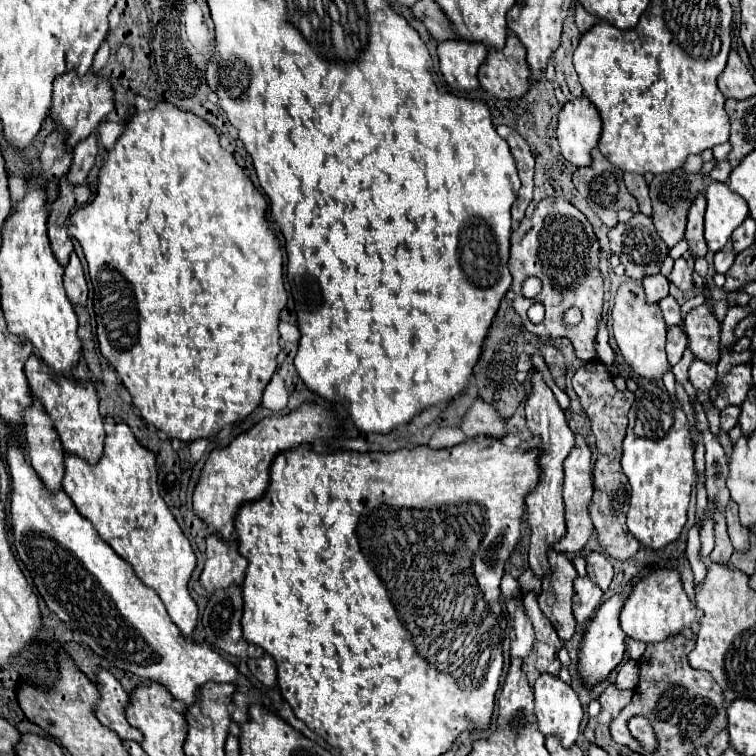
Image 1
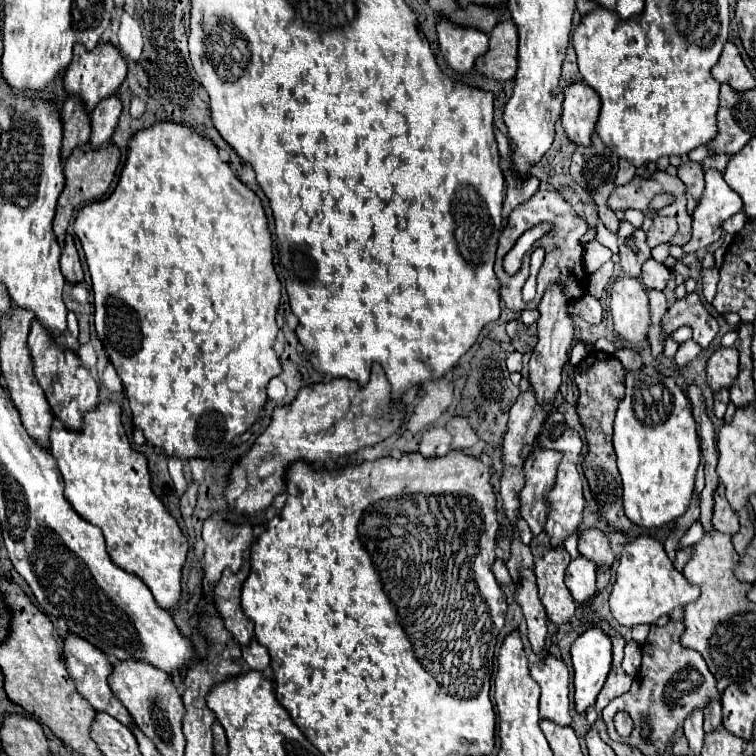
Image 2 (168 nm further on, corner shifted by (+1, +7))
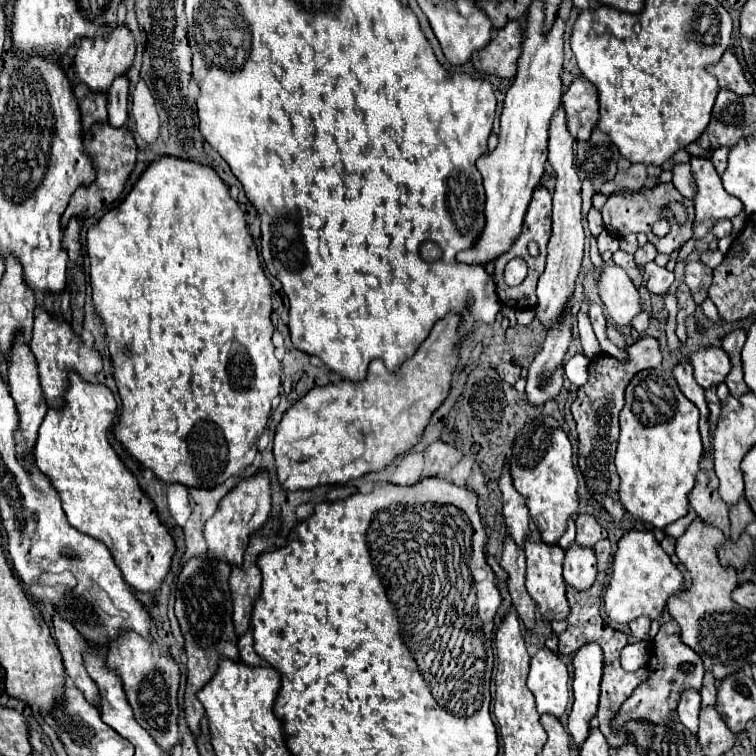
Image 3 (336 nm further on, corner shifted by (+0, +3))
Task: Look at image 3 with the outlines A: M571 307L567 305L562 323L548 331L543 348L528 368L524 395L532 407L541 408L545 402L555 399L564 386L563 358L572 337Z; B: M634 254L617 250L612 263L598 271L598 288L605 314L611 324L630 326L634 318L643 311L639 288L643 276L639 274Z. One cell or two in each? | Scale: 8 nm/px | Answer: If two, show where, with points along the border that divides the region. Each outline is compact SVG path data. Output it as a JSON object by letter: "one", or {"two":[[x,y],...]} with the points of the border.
{"A":"one","B":{"two":[[611,263],[618,265],[638,289]]}}

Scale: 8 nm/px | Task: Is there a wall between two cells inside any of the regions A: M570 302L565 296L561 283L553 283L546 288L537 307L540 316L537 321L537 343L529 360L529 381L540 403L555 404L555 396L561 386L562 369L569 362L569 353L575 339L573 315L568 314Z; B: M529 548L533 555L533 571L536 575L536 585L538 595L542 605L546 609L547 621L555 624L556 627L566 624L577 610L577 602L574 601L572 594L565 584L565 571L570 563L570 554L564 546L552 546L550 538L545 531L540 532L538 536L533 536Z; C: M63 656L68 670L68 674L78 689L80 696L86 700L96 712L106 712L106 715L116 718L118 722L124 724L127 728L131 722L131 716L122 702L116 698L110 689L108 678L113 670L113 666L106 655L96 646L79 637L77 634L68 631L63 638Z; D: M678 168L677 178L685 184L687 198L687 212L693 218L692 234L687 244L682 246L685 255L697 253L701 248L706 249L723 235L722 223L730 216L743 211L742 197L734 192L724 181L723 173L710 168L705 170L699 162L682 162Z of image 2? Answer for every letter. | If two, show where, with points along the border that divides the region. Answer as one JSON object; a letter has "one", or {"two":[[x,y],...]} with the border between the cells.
{"A":"one","B":"one","C":"one","D":{"two":[[705,171],[703,173],[703,191],[691,212]]}}

